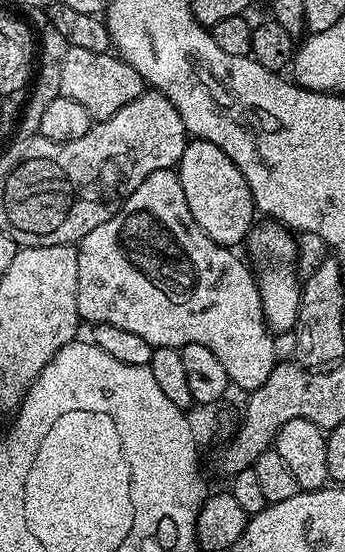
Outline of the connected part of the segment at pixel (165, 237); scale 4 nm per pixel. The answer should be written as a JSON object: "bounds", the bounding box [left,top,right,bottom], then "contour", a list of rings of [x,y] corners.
{"bounds":[76,169,278,392],"contour":[[[175,169],[150,172],[150,176],[146,176],[146,180],[142,180],[142,184],[131,187],[129,194],[132,195],[117,210],[115,207],[109,213],[108,219],[102,224],[98,224],[98,228],[94,228],[94,232],[90,232],[78,243],[78,296],[76,303],[81,319],[88,324],[97,322],[114,324],[114,328],[122,328],[125,332],[134,332],[136,335],[142,336],[142,340],[146,340],[154,348],[157,346],[179,348],[191,342],[202,344],[206,348],[210,348],[210,352],[214,352],[214,356],[218,356],[222,368],[226,368],[229,383],[235,389],[237,386],[238,389],[244,390],[243,392],[251,392],[262,388],[262,384],[266,384],[266,378],[270,376],[272,369],[278,365],[278,357],[276,358],[276,342],[272,339],[273,331],[262,312],[260,284],[257,275],[253,271],[252,274],[248,271],[247,264],[236,255],[235,249],[219,246],[214,240],[210,240],[210,236],[206,236],[206,232],[202,232],[202,228],[198,228],[194,216],[190,216],[190,208],[186,204],[186,192],[182,192],[180,175]]]}

